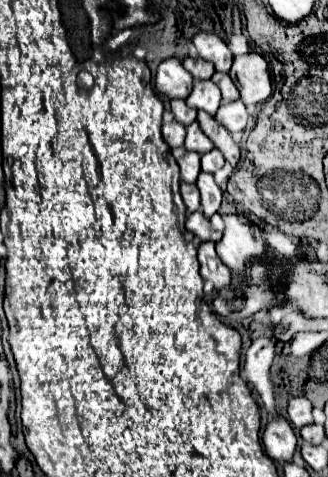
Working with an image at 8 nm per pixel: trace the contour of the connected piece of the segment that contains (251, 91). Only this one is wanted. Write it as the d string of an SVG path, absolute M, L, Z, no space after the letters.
M250 51L234 57L234 65L230 69L232 81L240 87L240 99L246 105L264 103L272 93L270 67L262 51Z

